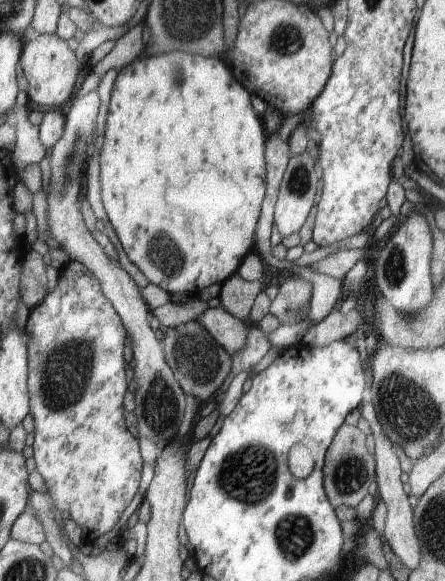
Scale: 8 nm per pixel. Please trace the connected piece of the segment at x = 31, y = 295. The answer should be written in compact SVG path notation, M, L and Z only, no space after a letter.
M30 249L22 262L20 284L23 302L28 308L36 307L48 294L48 266L36 250Z

